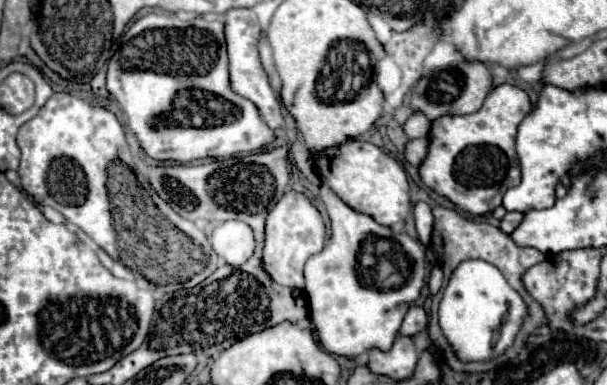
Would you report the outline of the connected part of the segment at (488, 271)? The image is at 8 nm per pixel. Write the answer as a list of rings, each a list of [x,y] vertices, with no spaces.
[[[464,260],[450,276],[450,282],[444,290],[440,310],[438,310],[438,322],[444,338],[452,346],[456,358],[462,362],[490,362],[498,356],[502,356],[516,340],[516,334],[522,328],[524,318],[528,316],[528,306],[524,304],[522,296],[506,282],[502,272],[484,262],[484,260]]]

